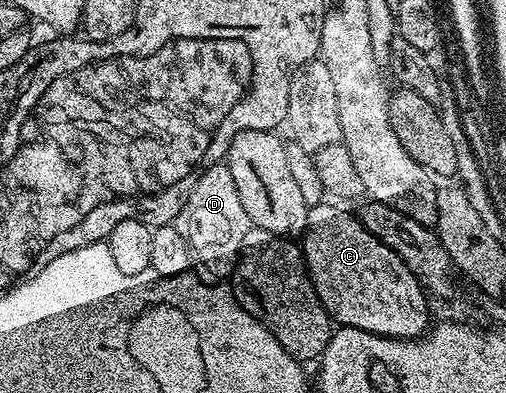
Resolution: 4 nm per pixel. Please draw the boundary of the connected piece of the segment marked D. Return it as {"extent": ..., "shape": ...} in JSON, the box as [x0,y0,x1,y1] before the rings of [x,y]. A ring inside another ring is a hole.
{"extent":[173,165,249,279],"shape":[[[208,165],[197,184],[193,184],[193,192],[189,192],[173,224],[177,232],[185,236],[185,244],[189,244],[192,259],[198,265],[200,262],[212,274],[212,279],[230,279],[231,273],[235,271],[241,252],[241,240],[245,240],[249,223],[245,208],[241,208],[241,198],[237,196],[237,186],[233,184],[233,176],[229,176],[227,165]]]}

